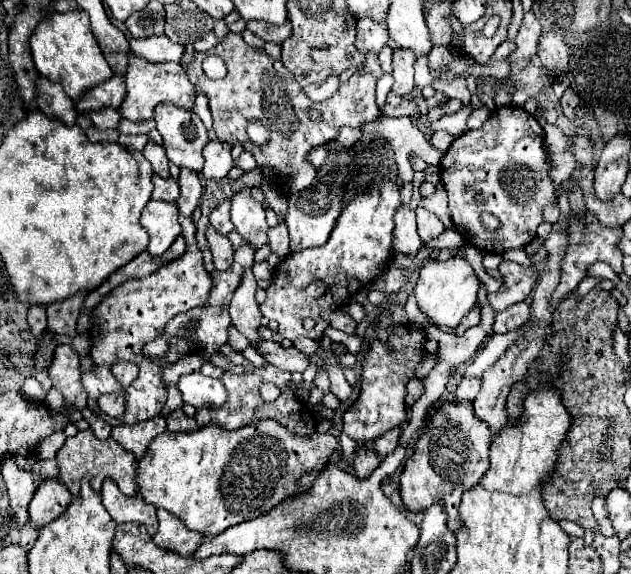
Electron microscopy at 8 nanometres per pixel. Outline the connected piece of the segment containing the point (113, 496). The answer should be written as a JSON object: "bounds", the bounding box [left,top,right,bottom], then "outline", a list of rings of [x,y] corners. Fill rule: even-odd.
{"bounds":[102,479,158,535],"outline":[[[106,479],[102,485],[102,503],[116,523],[132,521],[132,523],[144,525],[150,535],[156,533],[156,527],[158,527],[156,507],[144,503],[142,497],[138,495],[122,497],[120,489],[110,479]]]}

